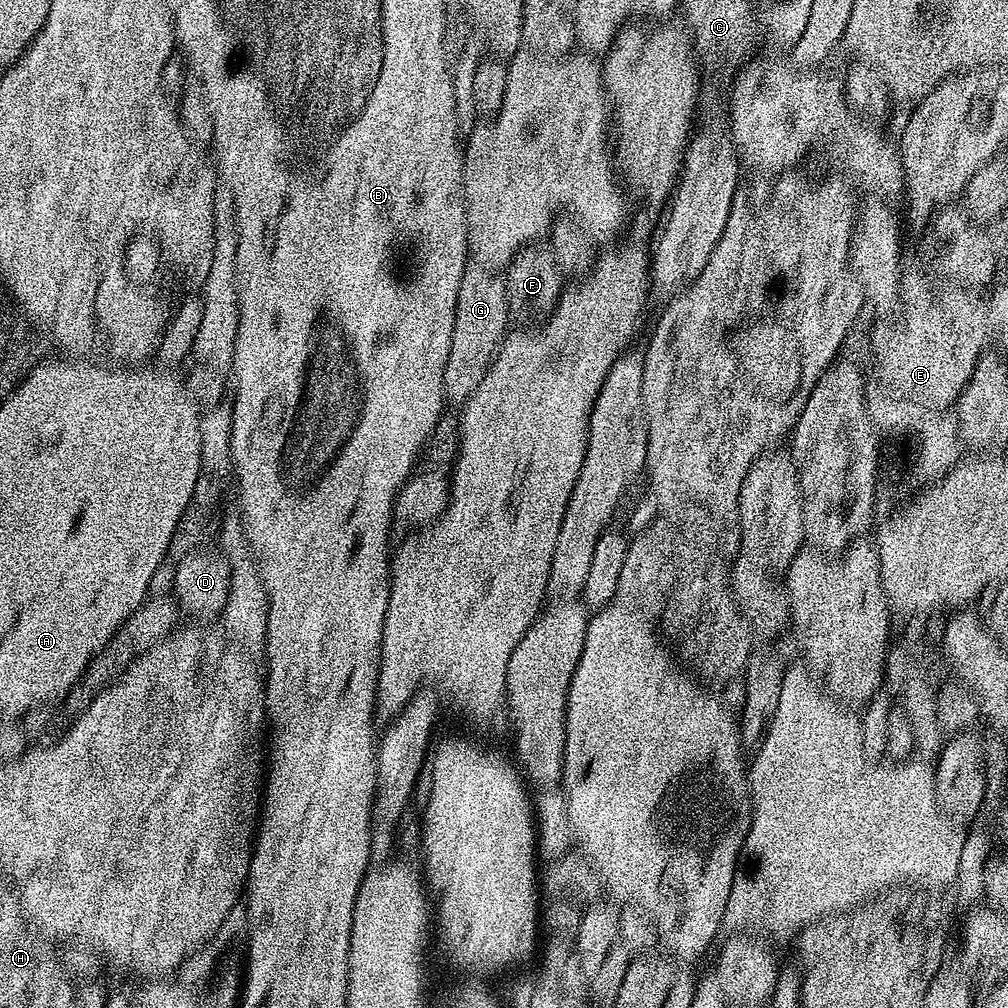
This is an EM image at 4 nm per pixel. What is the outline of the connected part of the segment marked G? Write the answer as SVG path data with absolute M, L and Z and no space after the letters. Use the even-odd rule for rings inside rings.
M469 263L462 274L462 286L458 288L456 325L444 375L444 398L449 405L467 404L474 390L478 390L509 328L510 313L503 275L497 269Z

